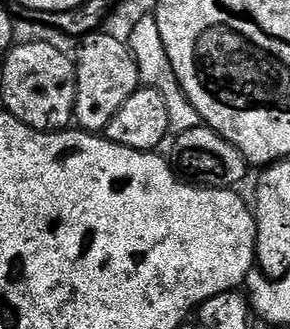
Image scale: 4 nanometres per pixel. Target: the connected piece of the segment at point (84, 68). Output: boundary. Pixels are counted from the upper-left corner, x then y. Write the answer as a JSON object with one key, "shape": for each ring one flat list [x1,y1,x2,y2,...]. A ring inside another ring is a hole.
{"shape":[[95,31,81,42,82,50,76,53,76,103,74,121,79,130,101,134,112,123,116,111,128,103,128,99,140,87,138,64,130,53,129,44,110,33]]}

